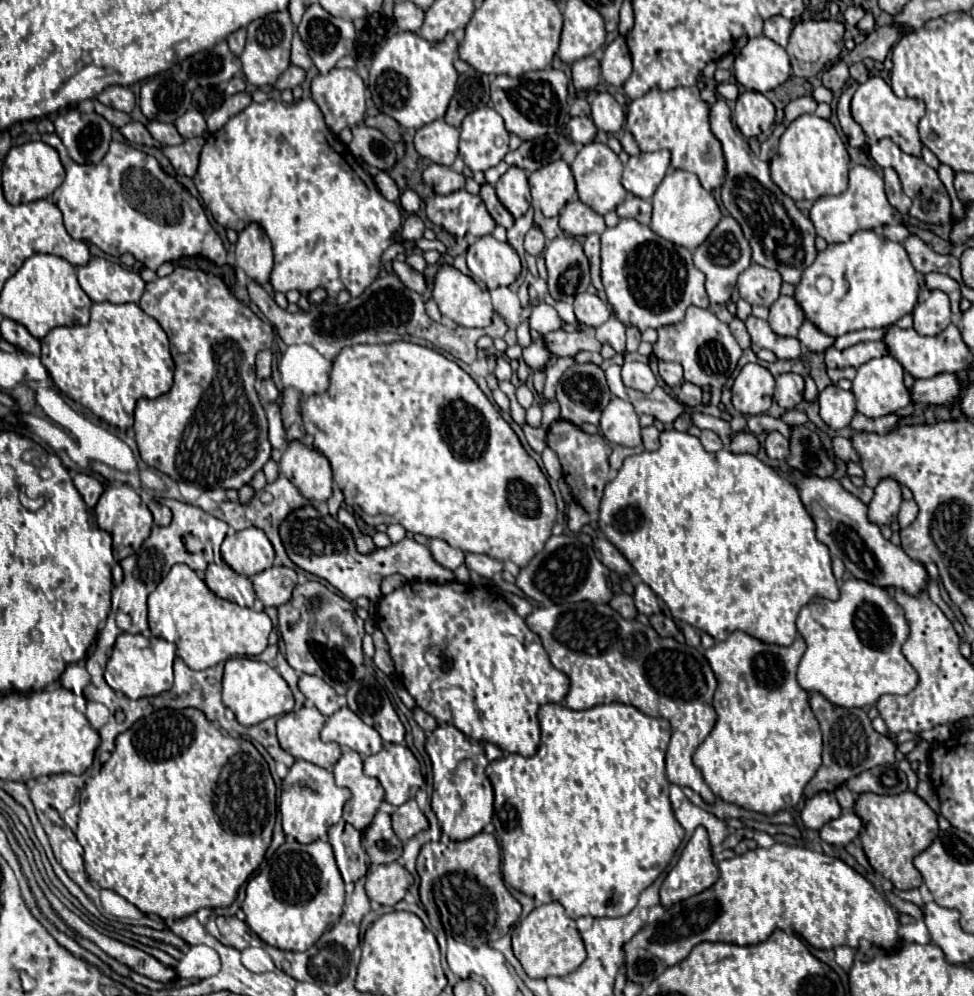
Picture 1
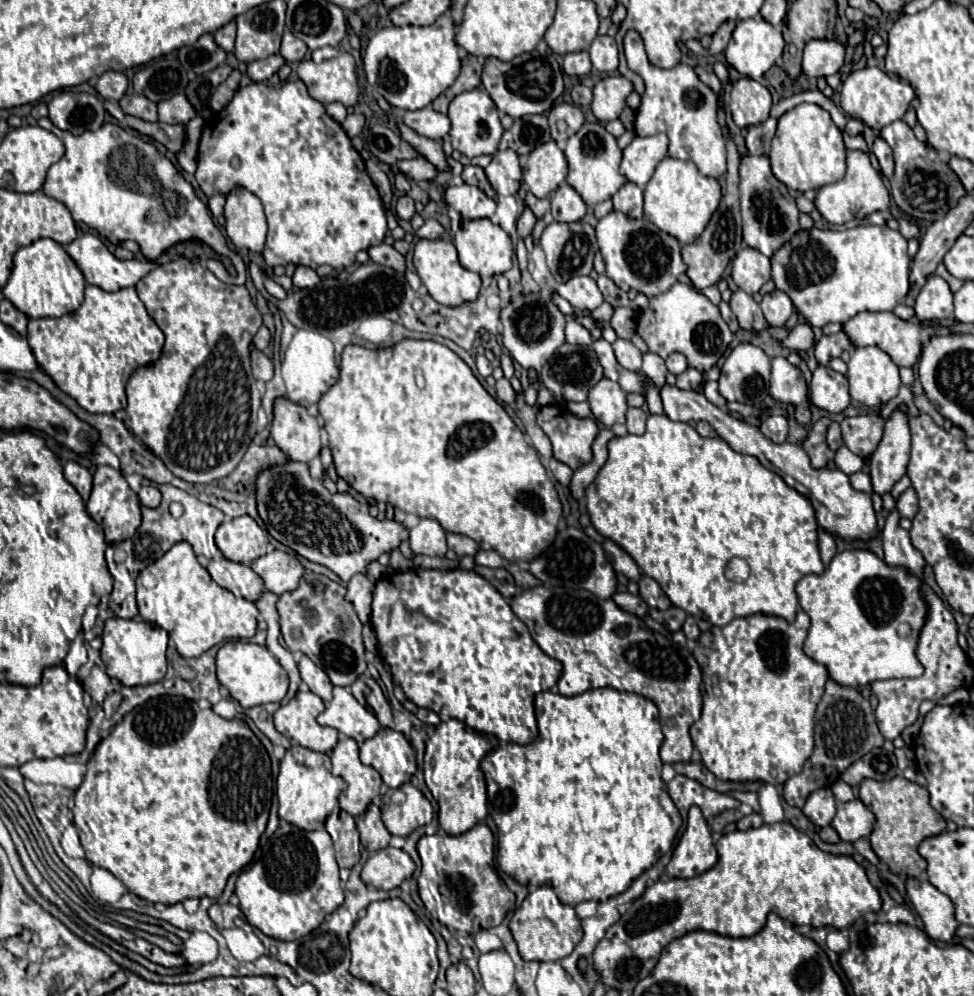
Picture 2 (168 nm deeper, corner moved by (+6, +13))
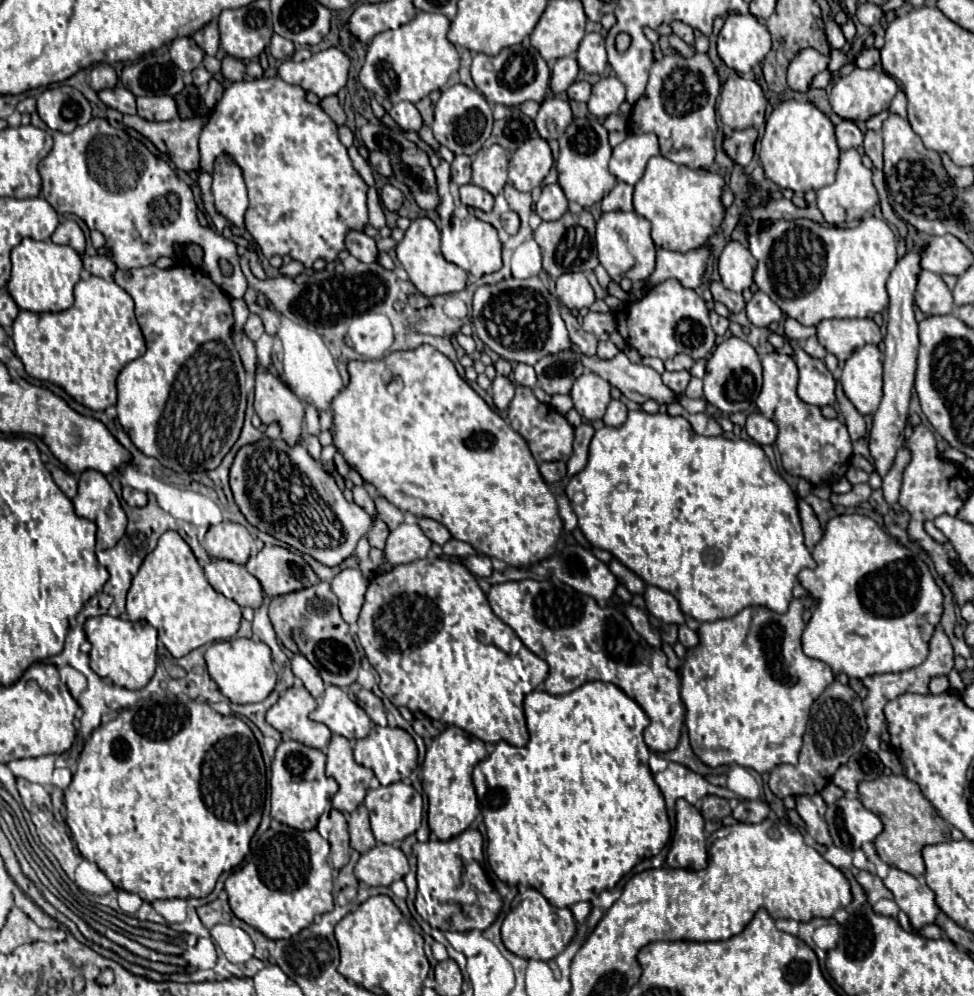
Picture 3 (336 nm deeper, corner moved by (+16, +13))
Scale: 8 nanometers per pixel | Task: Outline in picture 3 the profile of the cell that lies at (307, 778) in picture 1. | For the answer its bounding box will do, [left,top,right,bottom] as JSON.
[271,740,338,830]

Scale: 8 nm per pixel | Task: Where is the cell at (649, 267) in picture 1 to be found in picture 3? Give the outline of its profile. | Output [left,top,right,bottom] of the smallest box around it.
[596,212,656,282]

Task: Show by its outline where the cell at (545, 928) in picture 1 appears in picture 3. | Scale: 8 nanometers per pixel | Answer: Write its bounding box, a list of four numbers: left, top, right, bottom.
[502,888,576,960]

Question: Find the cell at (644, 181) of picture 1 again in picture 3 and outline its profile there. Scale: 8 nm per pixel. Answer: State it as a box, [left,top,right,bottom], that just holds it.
[610,134,658,186]

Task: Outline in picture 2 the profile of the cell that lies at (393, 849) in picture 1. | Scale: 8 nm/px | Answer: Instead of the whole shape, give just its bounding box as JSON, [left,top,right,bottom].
[356,804,390,852]

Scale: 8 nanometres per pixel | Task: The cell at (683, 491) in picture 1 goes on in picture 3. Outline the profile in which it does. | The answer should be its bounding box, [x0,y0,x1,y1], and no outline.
[566,410,816,622]

